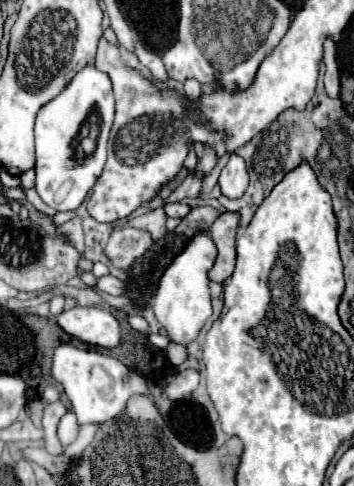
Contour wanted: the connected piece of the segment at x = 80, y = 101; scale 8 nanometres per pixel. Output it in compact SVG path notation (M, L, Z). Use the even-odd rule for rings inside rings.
M86 66L82 68L72 82L52 100L44 110L40 110L36 118L36 192L40 198L54 210L66 212L66 210L76 210L88 190L96 184L96 178L102 174L104 162L106 162L106 140L108 132L114 120L114 94L112 94L112 82L106 72L98 70L96 66ZM98 130L98 138L94 140L94 150L92 154L86 154L82 148L82 140L90 136L90 132Z

